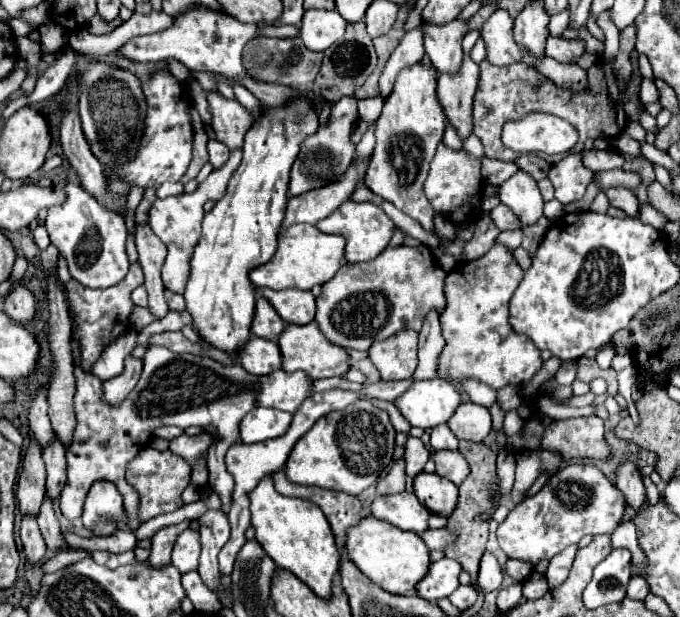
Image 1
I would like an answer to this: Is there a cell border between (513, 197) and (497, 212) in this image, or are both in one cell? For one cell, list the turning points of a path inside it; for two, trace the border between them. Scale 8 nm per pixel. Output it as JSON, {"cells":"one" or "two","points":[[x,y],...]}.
{"cells":"two","points":[[501,202],[503,204],[506,204],[519,217],[519,220],[522,222],[523,226]]}

